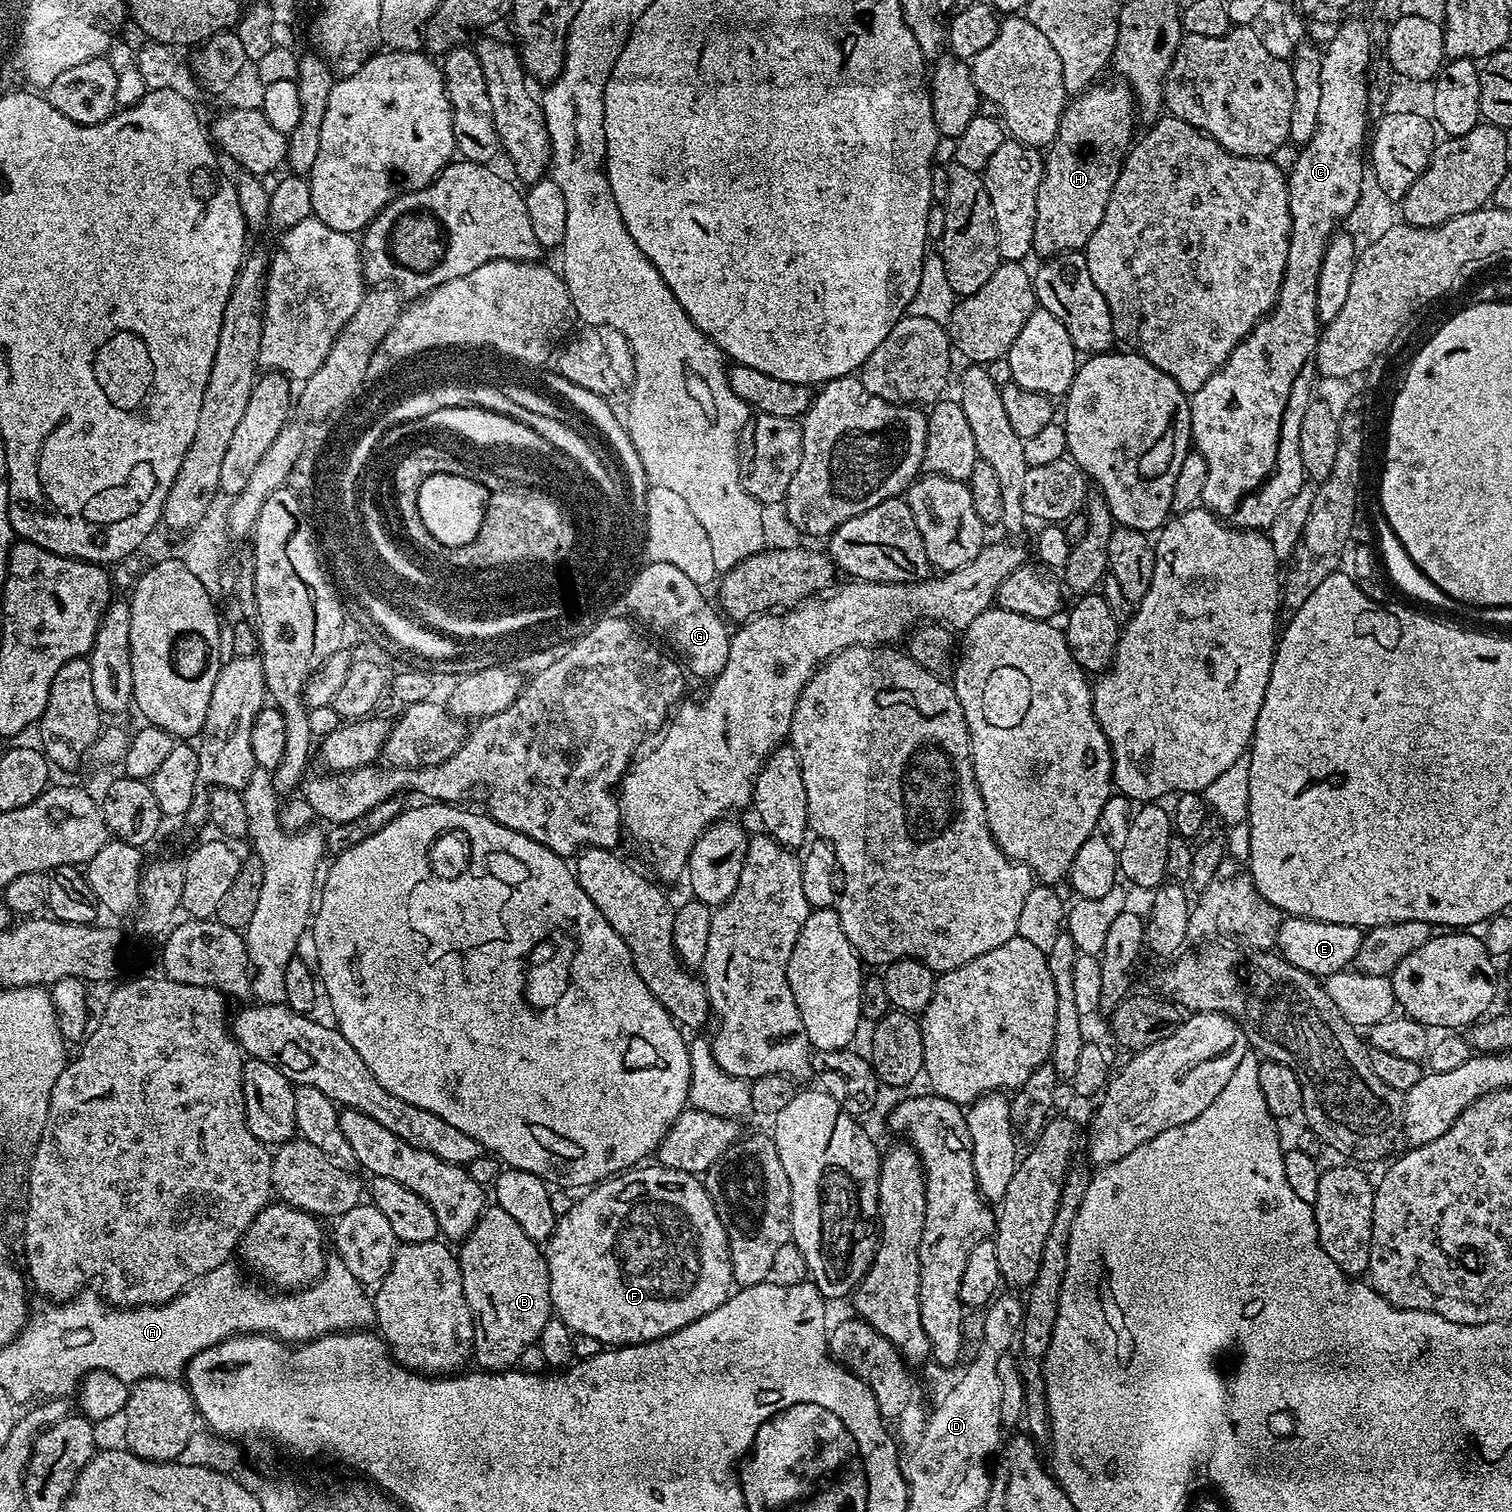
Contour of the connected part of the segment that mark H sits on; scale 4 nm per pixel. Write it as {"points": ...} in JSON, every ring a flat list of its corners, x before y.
{"points":[[1093,83,1079,95,1073,95,1064,105,1058,134,1046,149,1044,173,1038,186,1038,210,1034,214,1032,239,1032,252,1040,255,1040,258,1087,249,1094,230,1098,230,1098,222,1102,222,1102,214,1106,214,1106,202,1110,202,1110,194,1114,190,1114,182,1118,182,1124,157,1134,143,1132,131,1136,128,1136,120,1132,117,1132,108,1135,109,1137,103,1133,89,1100,83]]}

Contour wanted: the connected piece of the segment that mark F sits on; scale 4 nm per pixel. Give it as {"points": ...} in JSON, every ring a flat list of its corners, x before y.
{"points":[[637,1166,621,1172,619,1176,611,1177,607,1180,601,1180,599,1184,589,1187,583,1193,584,1196,568,1213,561,1215,556,1222,556,1228,552,1232,552,1236,546,1241,546,1255,548,1257,548,1273,550,1274,550,1298,552,1299,552,1311,560,1319,560,1321,571,1328,573,1333,581,1336,589,1336,590,1338,598,1338,601,1345,604,1346,623,1346,626,1344,644,1344,647,1340,657,1340,671,1332,682,1330,686,1326,690,1326,698,1318,702,1318,706,1314,710,1314,710,1310,718,1310,718,1306,722,1306,722,1302,726,1302,728,1297,734,1291,734,1281,732,1279,732,1259,730,1258,730,1246,728,1245,728,1235,722,1226,722,1218,718,1218,718,1210,714,1210,714,1202,710,1198,710,1194,704,1188,703,1179,699,1175,691,1172,683,1172,682,1170,670,1170,663,1166,655,1166,656,1168,644,1168,648,1166]]}

